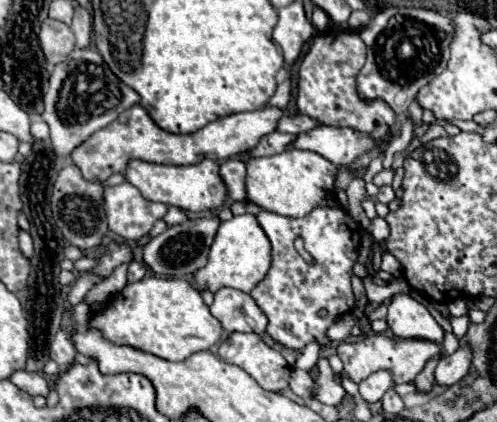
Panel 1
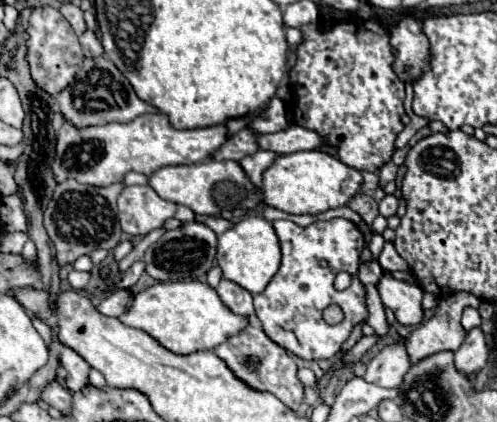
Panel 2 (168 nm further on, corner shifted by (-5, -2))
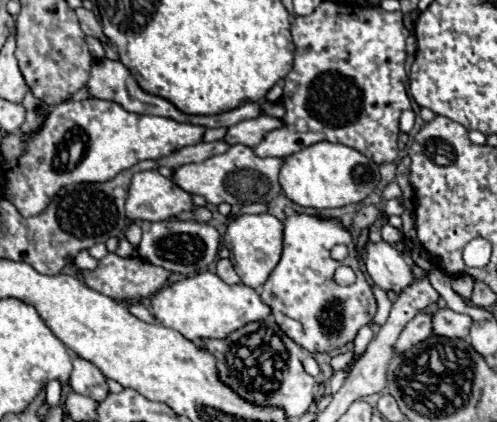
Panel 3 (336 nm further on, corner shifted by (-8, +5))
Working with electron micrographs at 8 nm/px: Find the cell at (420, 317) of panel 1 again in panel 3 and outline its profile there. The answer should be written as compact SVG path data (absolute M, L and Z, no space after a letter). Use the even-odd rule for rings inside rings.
M384 240L366 242L366 270L374 284L384 290L400 292L414 280L404 256Z

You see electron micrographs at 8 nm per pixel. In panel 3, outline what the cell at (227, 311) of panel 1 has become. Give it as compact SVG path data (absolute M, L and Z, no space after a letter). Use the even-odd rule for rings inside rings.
M220 258L216 266L218 266L216 274L218 274L226 284L240 284L240 276L236 274L236 270L234 270L234 266L232 266L232 262L230 262L228 258Z

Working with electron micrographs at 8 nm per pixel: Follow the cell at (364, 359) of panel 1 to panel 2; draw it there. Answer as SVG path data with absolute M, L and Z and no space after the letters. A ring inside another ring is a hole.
M453 293L447 299L439 301L439 307L437 307L435 315L429 321L425 321L423 325L419 325L417 329L413 329L413 333L403 339L403 345L407 349L407 355L409 355L411 363L419 363L421 359L425 359L429 355L435 355L437 351L457 351L461 347L465 335L467 335L465 329L459 323L461 313L463 313L465 307L479 307L479 305L481 305L481 299L477 299L471 293Z

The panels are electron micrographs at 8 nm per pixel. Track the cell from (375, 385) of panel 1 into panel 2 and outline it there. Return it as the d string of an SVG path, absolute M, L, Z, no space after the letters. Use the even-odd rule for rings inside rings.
M401 341L383 347L377 357L367 365L365 381L375 383L379 387L391 389L391 387L401 387L405 373L409 371L411 363L409 357L405 355L405 349Z

